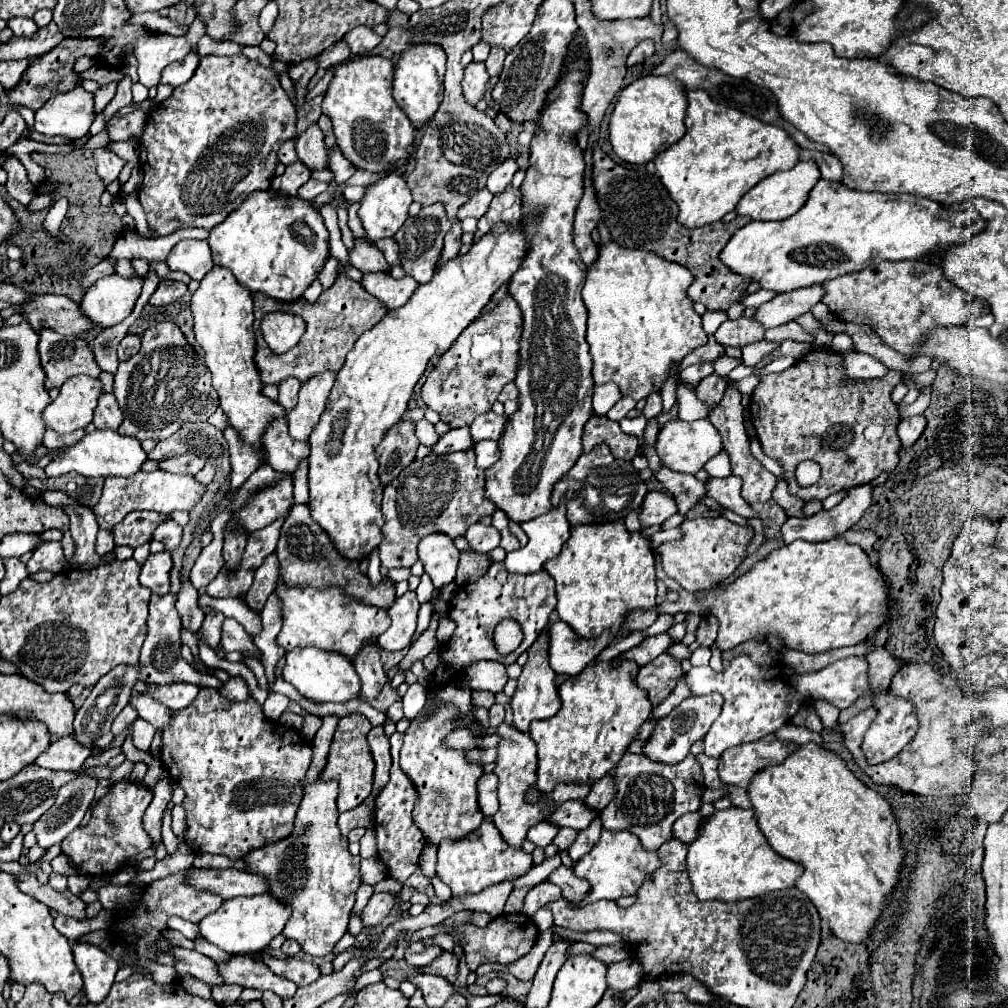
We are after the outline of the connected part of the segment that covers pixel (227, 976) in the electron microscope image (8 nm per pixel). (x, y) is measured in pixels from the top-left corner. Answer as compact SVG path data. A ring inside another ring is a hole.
M233 956L227 964L219 964L219 972L227 984L239 984L241 988L271 990L281 998L291 998L297 986L281 976L269 972L269 968L249 956Z

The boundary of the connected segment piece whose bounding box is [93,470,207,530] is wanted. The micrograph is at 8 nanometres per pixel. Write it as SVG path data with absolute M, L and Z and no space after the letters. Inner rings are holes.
M155 470L155 472L137 472L133 476L109 476L105 480L105 488L103 488L103 496L99 500L99 504L93 508L95 518L99 522L99 528L111 530L117 522L123 520L123 516L127 516L133 510L153 510L153 512L161 512L161 514L171 514L173 510L191 510L205 494L207 486L197 482L193 476L189 474L173 474L173 472L163 472L163 470Z

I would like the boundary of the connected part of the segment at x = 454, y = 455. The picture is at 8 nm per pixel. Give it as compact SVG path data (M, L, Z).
M429 452L423 460L413 460L397 480L383 490L383 542L379 558L383 568L411 568L417 562L417 544L429 532L441 532L451 540L465 536L467 528L481 516L491 516L495 506L483 500L485 474L475 466L475 452Z

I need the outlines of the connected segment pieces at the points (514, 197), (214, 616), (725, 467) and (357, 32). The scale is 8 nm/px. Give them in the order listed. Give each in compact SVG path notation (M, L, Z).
M507 186L505 192L495 194L489 210L485 216L479 218L479 228L475 232L475 242L491 230L495 222L517 222L521 218L521 206L523 206L523 196L521 190L515 190L513 186Z
M211 608L211 612L207 612L207 618L199 630L197 636L205 636L207 644L215 650L217 646L221 648L221 622L225 620L225 616L221 612L217 612L215 608Z
M719 452L713 460L709 460L709 464L705 464L705 470L709 472L709 476L713 478L725 478L731 474L731 466L729 466L729 456L725 452Z
M365 26L365 28L353 28L345 36L345 42L351 46L353 54L359 54L359 52L371 52L381 42L381 36L377 36L375 32L371 32L371 28Z

